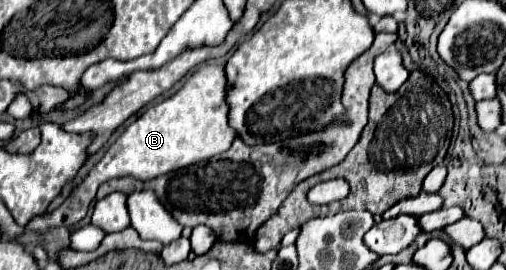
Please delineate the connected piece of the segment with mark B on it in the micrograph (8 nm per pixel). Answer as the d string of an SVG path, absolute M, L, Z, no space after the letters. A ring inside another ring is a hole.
M202 66L174 96L166 98L158 106L150 106L138 120L134 120L124 130L124 134L108 148L104 158L90 170L84 182L72 190L66 202L51 213L34 217L28 228L42 232L46 228L70 227L76 224L86 216L88 204L96 196L96 188L110 178L132 174L138 180L152 180L226 152L232 146L232 140L238 136L236 130L228 124L228 110L230 108L226 106L224 66Z

